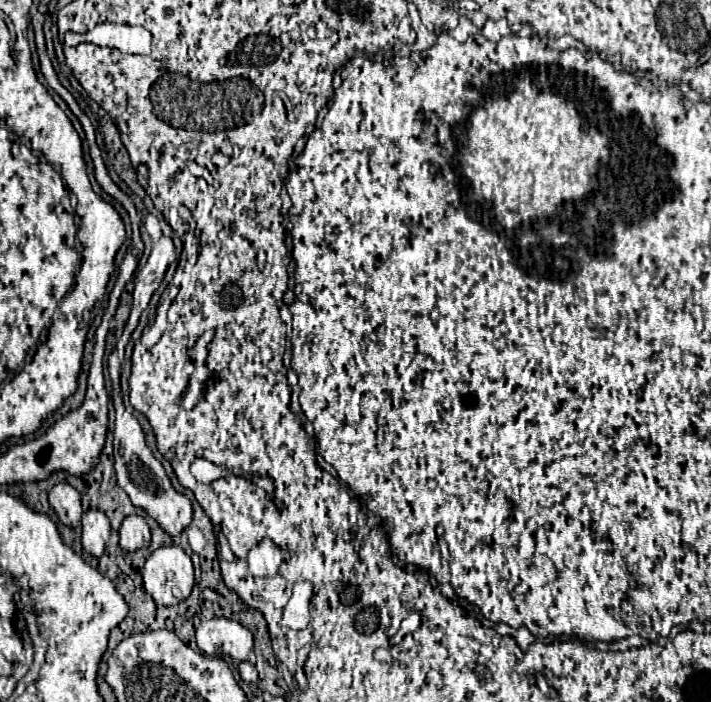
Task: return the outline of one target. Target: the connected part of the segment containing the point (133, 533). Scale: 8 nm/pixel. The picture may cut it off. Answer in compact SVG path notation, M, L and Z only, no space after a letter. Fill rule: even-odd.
M128 516L120 526L120 546L126 552L136 552L150 546L150 528L142 516Z

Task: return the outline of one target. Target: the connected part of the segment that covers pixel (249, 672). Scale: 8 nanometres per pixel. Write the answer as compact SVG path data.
M246 661L244 664L240 664L240 666L238 666L238 670L240 670L242 680L246 680L246 682L249 681L253 683L258 680L258 673L255 666L251 662Z

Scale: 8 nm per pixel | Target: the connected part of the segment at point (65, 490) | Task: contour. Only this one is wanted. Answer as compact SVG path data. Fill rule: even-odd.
M56 484L50 494L48 502L54 508L58 520L70 528L78 528L82 520L82 504L80 494L70 484Z

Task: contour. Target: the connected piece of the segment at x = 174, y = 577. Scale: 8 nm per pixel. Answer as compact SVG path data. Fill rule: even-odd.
M180 546L158 548L146 560L142 578L146 592L158 606L180 604L194 588L192 560Z

